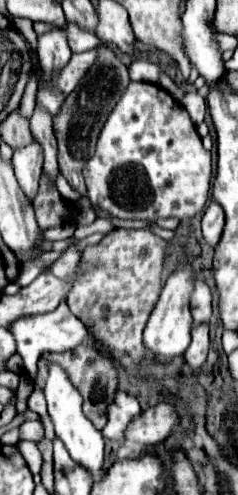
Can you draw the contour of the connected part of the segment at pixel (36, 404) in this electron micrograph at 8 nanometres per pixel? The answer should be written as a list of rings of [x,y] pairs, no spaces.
[[[33,385],[33,391],[27,400],[27,406],[40,416],[45,430],[45,437],[53,441],[56,436],[54,426],[47,412],[47,403],[44,393],[37,385]]]

